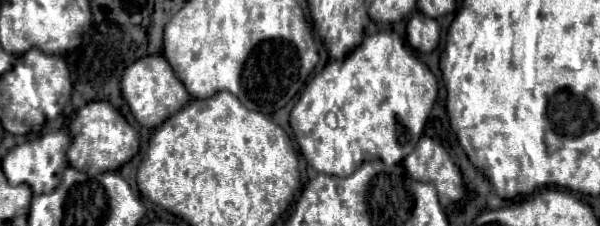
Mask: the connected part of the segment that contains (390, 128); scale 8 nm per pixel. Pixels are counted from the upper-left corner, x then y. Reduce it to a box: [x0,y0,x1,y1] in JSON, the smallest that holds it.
[290,33,438,177]

